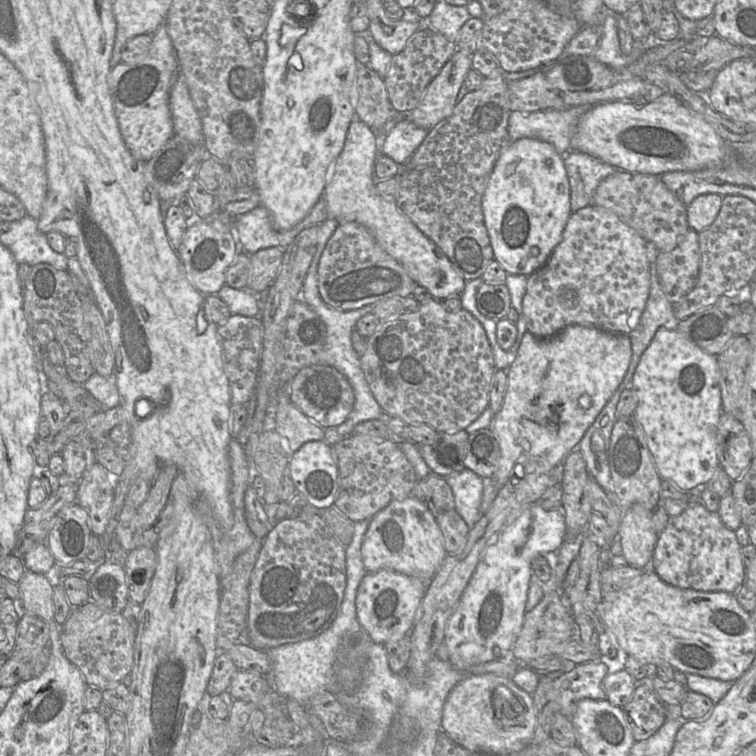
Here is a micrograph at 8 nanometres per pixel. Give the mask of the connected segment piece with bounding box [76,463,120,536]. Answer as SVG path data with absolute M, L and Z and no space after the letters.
M94 463L78 483L76 502L86 510L89 528L96 536L101 536L107 528L114 500L113 477L119 476L109 474L99 463Z

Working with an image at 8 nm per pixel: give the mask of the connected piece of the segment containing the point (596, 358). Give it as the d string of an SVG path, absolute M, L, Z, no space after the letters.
M572 324L566 326L561 331L557 332L554 336L547 339L537 338L529 331L524 333L516 355L510 355L510 366L507 369L508 383L503 404L501 409L493 415L492 424L488 427L493 430L500 446L499 464L491 478L498 484L500 489L512 477L514 466L521 456L530 455L535 458L546 459L552 466L564 463L564 459L568 453L577 448L587 429L594 422L598 414L601 412L603 407L606 405L615 390L622 382L630 363L631 354L631 341L628 334L612 333L591 326Z

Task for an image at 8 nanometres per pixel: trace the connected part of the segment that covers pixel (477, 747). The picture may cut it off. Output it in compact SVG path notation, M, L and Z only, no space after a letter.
M495 674L474 675L463 679L449 692L442 710L441 729L454 742L469 751L490 755L517 752L531 743L537 717L532 695L520 689L511 679Z

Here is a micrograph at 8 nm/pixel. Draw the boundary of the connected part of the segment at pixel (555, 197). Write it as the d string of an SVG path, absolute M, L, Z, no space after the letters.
M521 138L510 142L490 175L482 209L494 258L507 274L533 274L561 242L571 215L564 156L545 141Z

